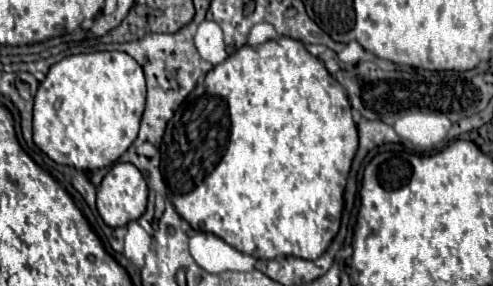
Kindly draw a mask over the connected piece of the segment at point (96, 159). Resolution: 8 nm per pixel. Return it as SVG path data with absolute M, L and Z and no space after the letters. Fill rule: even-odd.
M92 52L56 62L33 106L33 141L56 164L94 172L114 164L136 140L146 104L142 66L126 52Z

